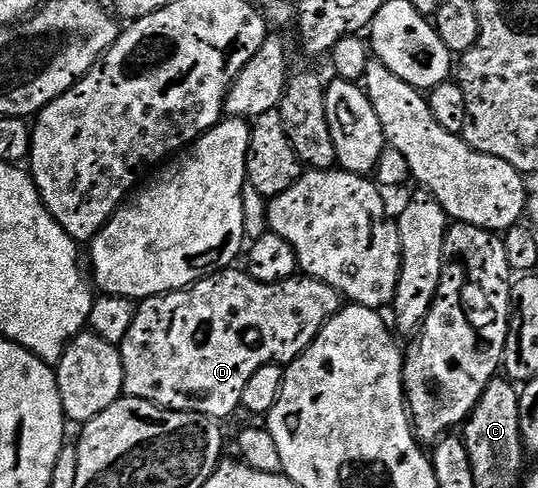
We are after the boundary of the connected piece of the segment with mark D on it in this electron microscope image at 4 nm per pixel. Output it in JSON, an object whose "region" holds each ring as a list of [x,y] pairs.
{"region":[[[237,269],[218,270],[217,273],[210,274],[207,278],[201,278],[195,285],[188,286],[185,290],[173,290],[169,294],[146,298],[137,306],[135,320],[131,320],[131,328],[128,329],[127,336],[121,341],[119,347],[123,360],[123,384],[125,385],[125,394],[128,397],[154,402],[156,406],[162,406],[165,410],[189,410],[193,414],[206,414],[208,418],[214,420],[229,418],[233,413],[238,413],[243,396],[243,387],[247,385],[247,380],[251,380],[251,376],[255,376],[255,372],[259,372],[259,368],[294,362],[313,343],[315,336],[319,336],[325,321],[336,314],[343,305],[343,299],[338,290],[314,278],[294,276],[286,282],[263,284],[252,278],[244,269]]]}

